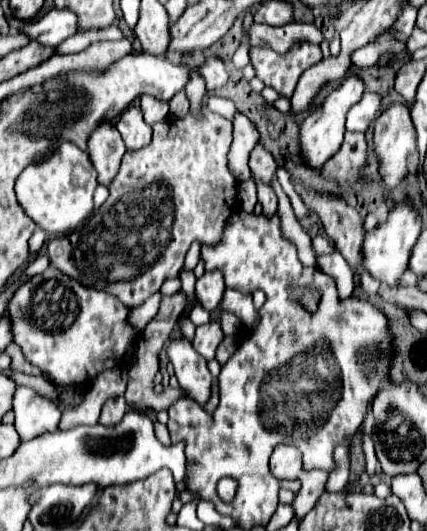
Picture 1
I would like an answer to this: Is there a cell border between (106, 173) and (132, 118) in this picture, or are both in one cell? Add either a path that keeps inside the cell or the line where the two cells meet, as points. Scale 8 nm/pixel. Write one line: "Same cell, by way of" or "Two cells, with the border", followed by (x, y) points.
Two cells, with the border (114, 122), (115, 127), (118, 129), (118, 132), (120, 132), (120, 136), (124, 141), (127, 153)

